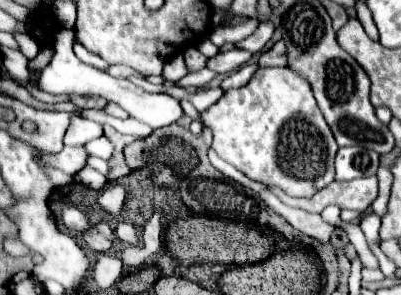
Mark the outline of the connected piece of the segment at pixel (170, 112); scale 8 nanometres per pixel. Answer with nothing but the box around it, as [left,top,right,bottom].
[39,28,183,129]

